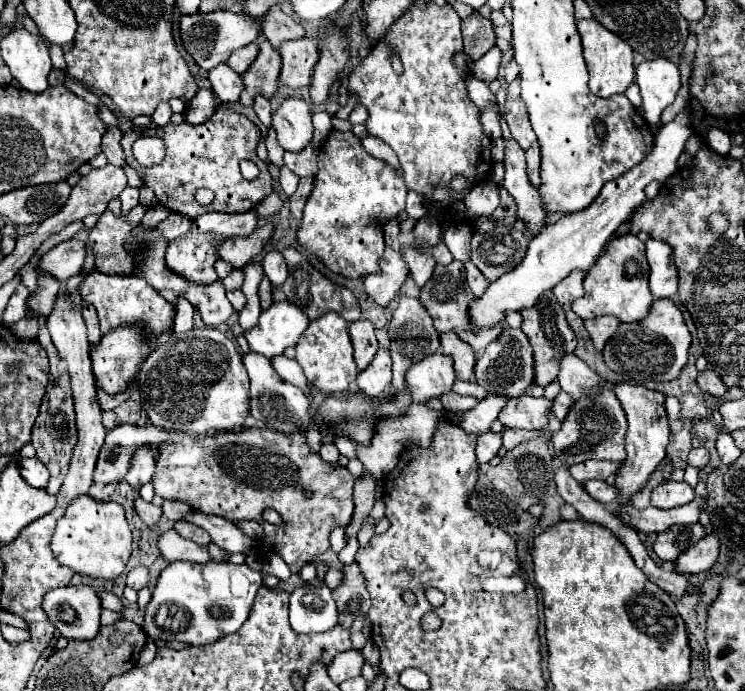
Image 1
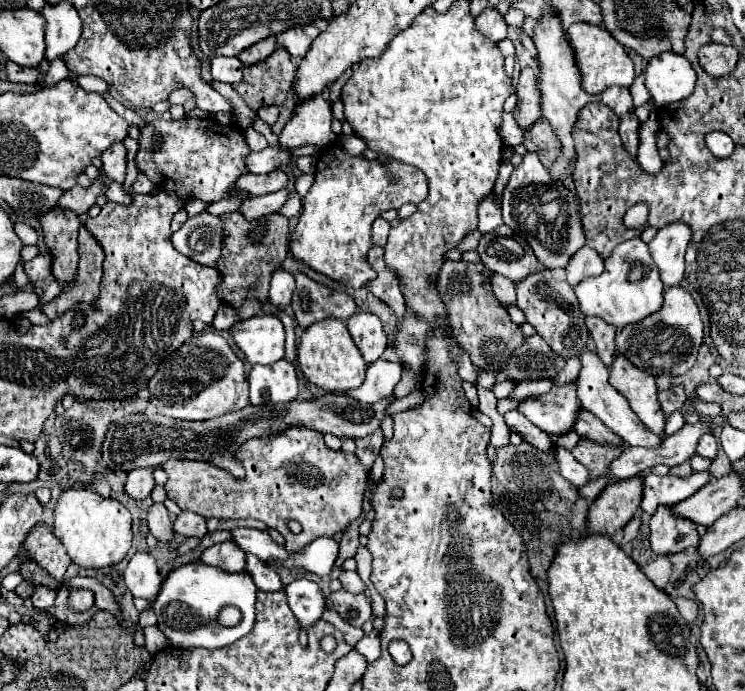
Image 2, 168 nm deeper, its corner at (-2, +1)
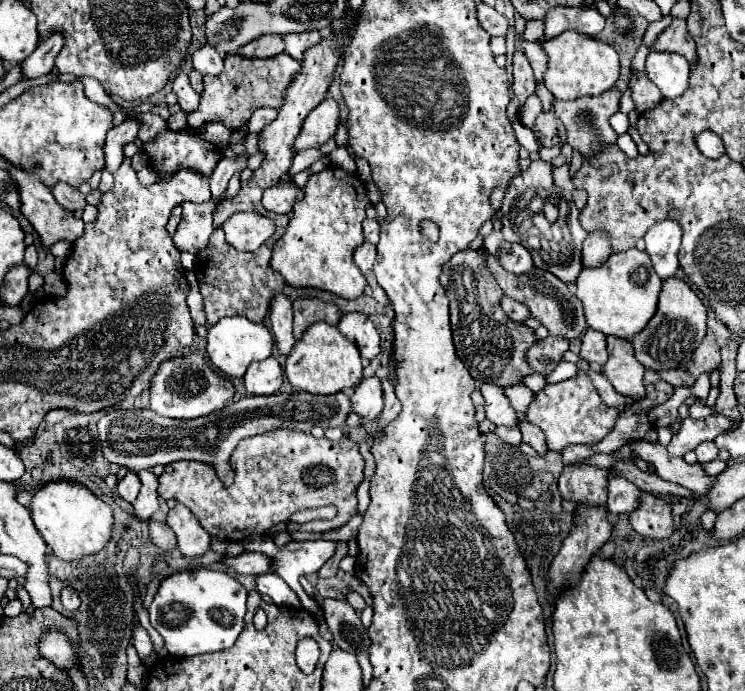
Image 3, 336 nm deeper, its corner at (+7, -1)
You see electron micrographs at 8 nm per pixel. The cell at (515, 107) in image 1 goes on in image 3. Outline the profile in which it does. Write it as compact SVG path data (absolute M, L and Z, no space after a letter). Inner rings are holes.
M522 50L514 52L512 64L514 64L512 90L514 90L516 98L520 102L524 102L530 94L536 92L536 82L534 82L534 76L532 76L532 66L530 66L530 62L528 62L528 58L526 58L526 54Z

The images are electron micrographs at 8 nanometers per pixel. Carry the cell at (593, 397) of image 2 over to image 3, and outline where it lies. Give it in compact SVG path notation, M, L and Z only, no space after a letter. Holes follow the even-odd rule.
M644 440L630 442L632 450L638 454L638 458L646 460L656 468L656 474L668 482L676 482L698 496L706 496L710 492L710 486L714 486L714 478L704 472L702 464L688 464L682 458L674 458L666 452L662 444L650 444Z

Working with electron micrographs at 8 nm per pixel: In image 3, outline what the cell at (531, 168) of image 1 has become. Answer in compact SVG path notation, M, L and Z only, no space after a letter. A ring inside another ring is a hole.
M542 112L534 126L532 126L532 132L536 134L538 142L546 148L552 148L552 146L562 146L566 144L566 128L564 124L554 116L554 112Z

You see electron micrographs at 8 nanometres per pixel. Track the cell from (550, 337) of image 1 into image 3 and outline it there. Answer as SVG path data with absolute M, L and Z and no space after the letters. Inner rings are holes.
M492 254L486 256L486 262L488 262L488 268L492 270L494 278L498 280L500 288L504 290L506 296L526 304L532 312L534 318L538 318L548 330L552 336L562 336L566 340L574 340L578 336L582 336L588 328L586 324L586 318L584 318L584 308L582 308L582 302L576 298L576 294L566 286L562 284L554 274L546 272L546 270L538 270L538 268L532 268L530 272L526 274L518 274L514 276L512 272L506 272L502 268L502 264L498 264L498 258L494 258Z

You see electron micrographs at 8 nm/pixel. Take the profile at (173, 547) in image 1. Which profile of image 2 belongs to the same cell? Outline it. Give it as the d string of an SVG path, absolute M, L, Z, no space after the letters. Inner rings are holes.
M233 540L205 548L201 552L199 560L203 564L217 566L217 568L223 568L227 572L243 572L245 570L245 552Z

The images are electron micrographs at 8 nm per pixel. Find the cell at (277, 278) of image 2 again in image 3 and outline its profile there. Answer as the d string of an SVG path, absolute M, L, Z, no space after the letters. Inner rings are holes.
M284 294L274 296L270 304L270 322L272 322L272 334L276 338L278 352L282 356L288 356L296 340L292 336L292 302Z

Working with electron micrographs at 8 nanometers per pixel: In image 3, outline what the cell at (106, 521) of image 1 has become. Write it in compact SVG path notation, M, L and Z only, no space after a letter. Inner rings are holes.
M58 478L44 484L30 502L32 520L50 546L50 550L62 560L78 560L86 554L100 552L110 540L112 532L112 508L94 496L80 482L70 482L68 478Z

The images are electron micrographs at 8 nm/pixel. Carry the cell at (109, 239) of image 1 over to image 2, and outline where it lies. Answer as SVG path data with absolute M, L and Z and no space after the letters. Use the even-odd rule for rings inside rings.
M81 226L79 228L79 270L77 270L77 284L69 288L71 292L57 296L55 300L43 306L47 318L57 318L79 302L95 306L99 296L99 280L103 274L105 254L95 236Z

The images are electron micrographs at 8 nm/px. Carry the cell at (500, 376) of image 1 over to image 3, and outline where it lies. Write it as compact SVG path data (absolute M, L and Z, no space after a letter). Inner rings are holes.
M548 336L544 340L540 340L538 344L534 344L530 350L528 350L528 364L532 366L534 372L538 374L550 374L562 354L568 350L568 340L566 338L560 338L560 336Z

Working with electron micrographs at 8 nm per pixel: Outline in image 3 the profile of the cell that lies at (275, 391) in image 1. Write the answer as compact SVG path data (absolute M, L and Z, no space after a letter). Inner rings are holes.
M274 356L250 364L248 372L244 374L246 390L250 394L258 394L258 396L262 396L262 394L268 396L268 394L278 392L282 382L284 382L284 374Z

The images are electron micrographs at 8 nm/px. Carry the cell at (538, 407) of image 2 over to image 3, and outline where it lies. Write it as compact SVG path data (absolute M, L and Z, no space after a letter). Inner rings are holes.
M580 372L576 378L558 384L548 384L542 392L536 394L526 412L526 418L542 428L542 432L546 434L546 446L554 452L562 452L566 446L574 444L598 444L614 428L618 416L620 412L616 408L606 406L602 402L592 380L584 372Z

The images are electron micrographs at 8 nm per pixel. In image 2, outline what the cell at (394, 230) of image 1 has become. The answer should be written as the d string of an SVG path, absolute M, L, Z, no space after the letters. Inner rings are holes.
M377 218L373 222L373 242L377 246L385 246L387 244L387 238L389 238L389 230L391 230L391 224L385 220L385 218Z

